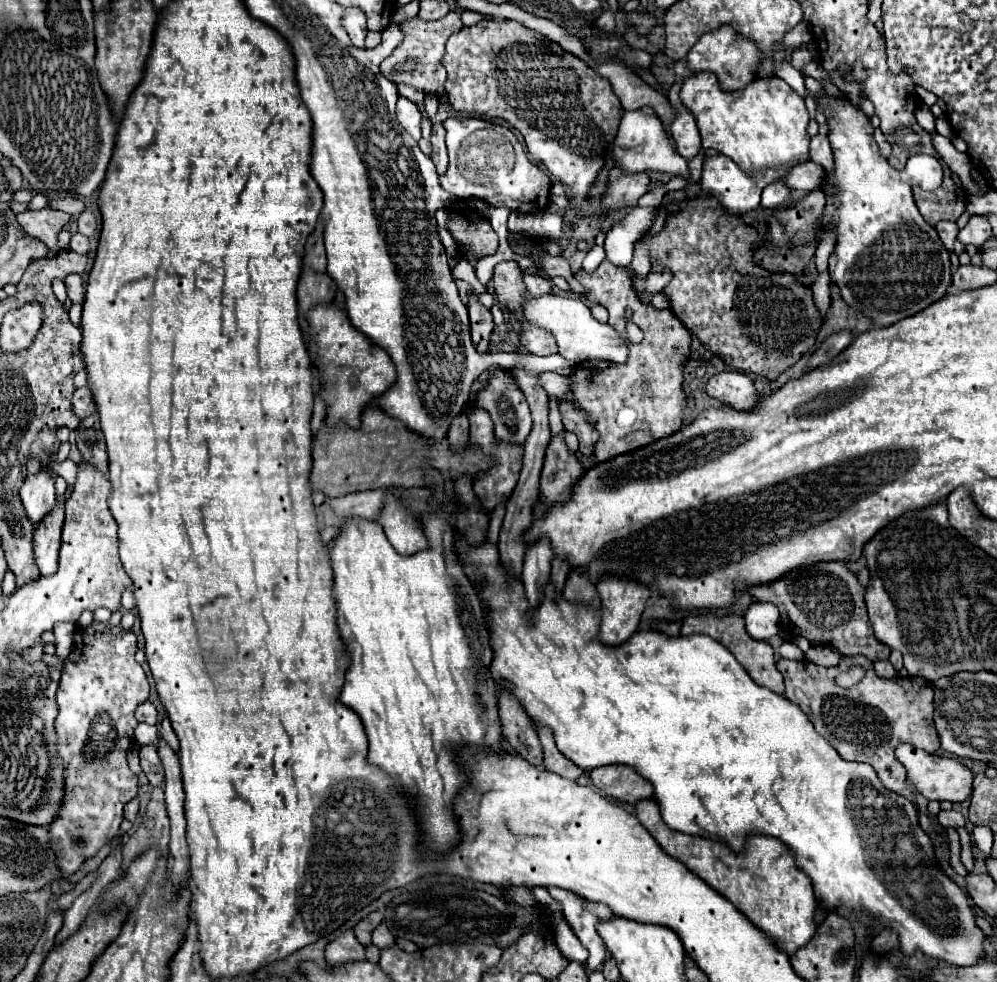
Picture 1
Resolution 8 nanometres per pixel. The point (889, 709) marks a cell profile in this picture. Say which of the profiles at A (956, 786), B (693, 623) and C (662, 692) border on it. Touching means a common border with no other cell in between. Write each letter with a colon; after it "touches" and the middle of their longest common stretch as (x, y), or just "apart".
A: touches (903, 764)
B: touches (782, 677)
C: touches (841, 756)

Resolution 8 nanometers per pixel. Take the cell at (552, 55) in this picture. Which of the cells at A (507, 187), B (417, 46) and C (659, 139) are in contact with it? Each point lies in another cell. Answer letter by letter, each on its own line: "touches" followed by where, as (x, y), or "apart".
A: touches (537, 162)
B: touches (443, 57)
C: touches (620, 120)

